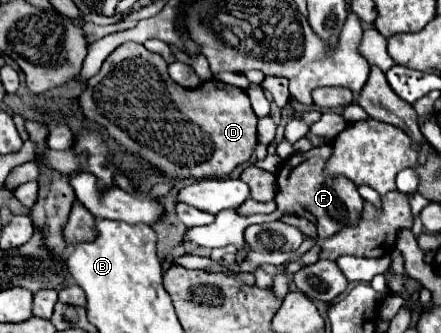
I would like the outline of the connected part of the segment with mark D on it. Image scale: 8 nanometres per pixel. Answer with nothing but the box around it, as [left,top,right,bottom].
[80,43,256,179]

